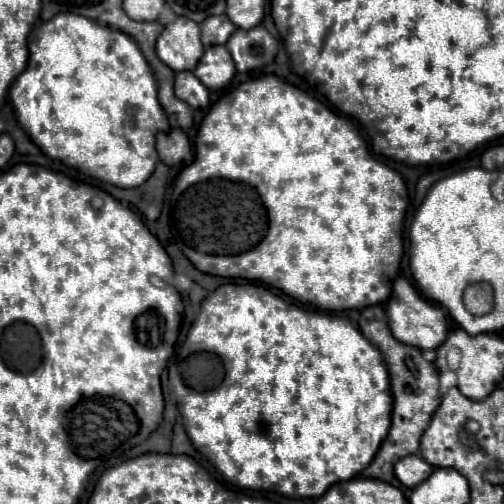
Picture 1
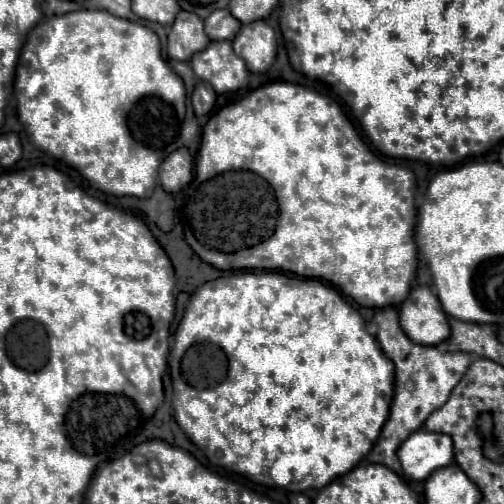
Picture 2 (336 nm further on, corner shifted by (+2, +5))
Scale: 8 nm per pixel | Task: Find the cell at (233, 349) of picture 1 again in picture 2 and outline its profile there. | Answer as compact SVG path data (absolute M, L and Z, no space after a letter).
M240 271L228 277L218 277L214 281L208 281L202 285L202 291L198 289L192 295L192 301L176 329L174 339L176 341L172 351L176 351L174 355L180 357L178 375L182 379L176 385L176 399L172 401L176 423L188 435L188 439L204 451L204 455L212 465L226 467L240 475L256 477L260 483L284 487L288 491L322 489L338 475L344 475L358 465L358 461L372 449L388 417L388 409L394 395L392 361L384 357L378 341L366 331L362 315L350 303L346 303L334 287L322 283L320 279L304 279L296 275L284 275L278 271L258 271L258 273Z

